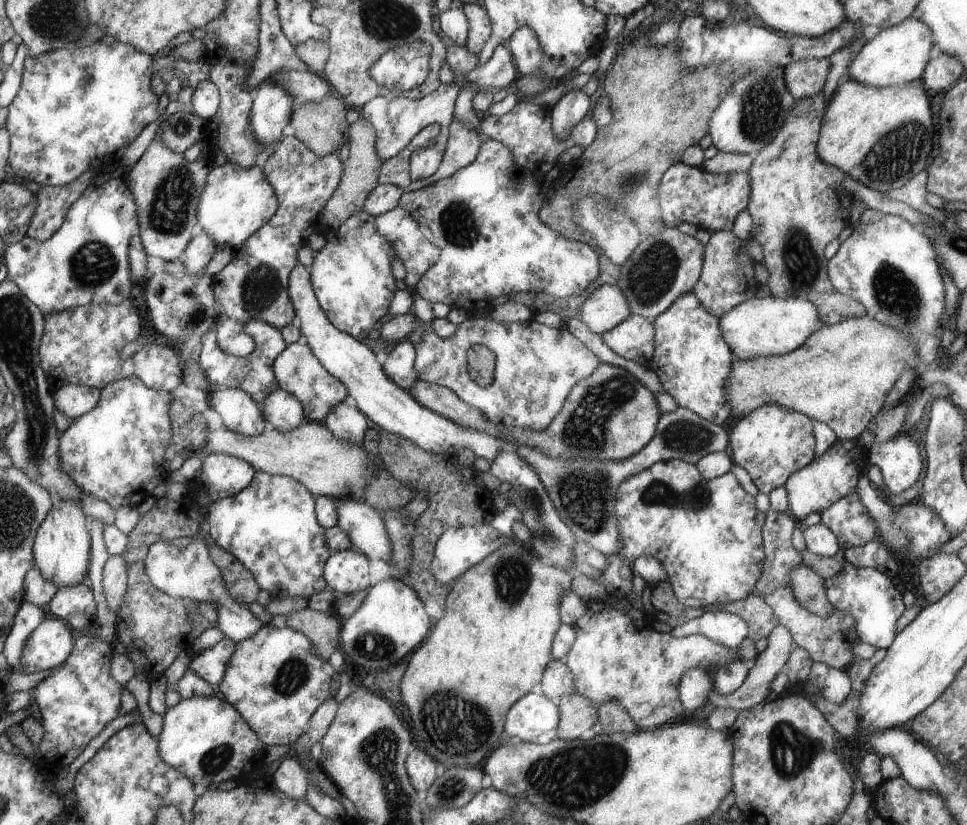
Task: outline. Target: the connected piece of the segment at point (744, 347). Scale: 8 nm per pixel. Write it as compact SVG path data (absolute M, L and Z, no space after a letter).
M766 297L737 304L720 318L724 340L734 355L743 361L758 357L785 355L802 346L808 337L824 326L815 303L798 297Z

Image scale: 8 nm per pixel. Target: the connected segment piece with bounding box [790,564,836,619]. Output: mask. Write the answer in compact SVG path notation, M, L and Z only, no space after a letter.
M798 565L791 570L791 585L796 600L812 614L820 618L831 617L835 610L827 597L826 579L806 565Z

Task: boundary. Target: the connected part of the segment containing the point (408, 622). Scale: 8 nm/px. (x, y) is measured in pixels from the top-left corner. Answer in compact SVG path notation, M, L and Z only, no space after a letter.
M400 579L376 583L361 607L342 624L339 648L344 650L350 662L364 666L366 670L380 670L400 662L426 640L432 626L422 599Z

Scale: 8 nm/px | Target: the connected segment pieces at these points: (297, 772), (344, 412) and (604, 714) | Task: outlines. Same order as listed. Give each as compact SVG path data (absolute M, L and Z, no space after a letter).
M287 757L270 773L276 786L284 791L284 794L296 800L305 800L309 778L307 770L296 757Z
M349 400L336 405L327 414L325 425L338 437L353 445L362 445L367 429L371 426L366 418Z
M616 699L600 703L598 707L599 720L594 726L591 726L590 731L582 735L584 740L587 741L596 735L606 733L631 733L638 729L634 719Z

